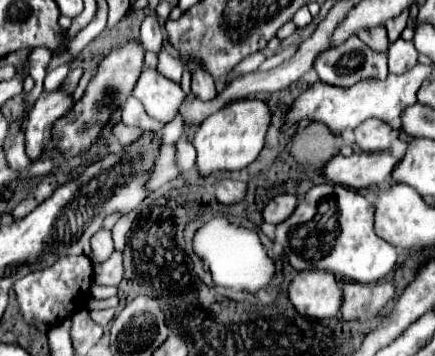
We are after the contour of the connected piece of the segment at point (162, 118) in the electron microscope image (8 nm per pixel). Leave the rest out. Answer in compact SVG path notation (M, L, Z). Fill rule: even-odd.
M143 68L133 96L145 106L145 112L153 120L163 124L175 120L181 104L187 98L187 94L181 90L177 82L161 76L153 68Z

